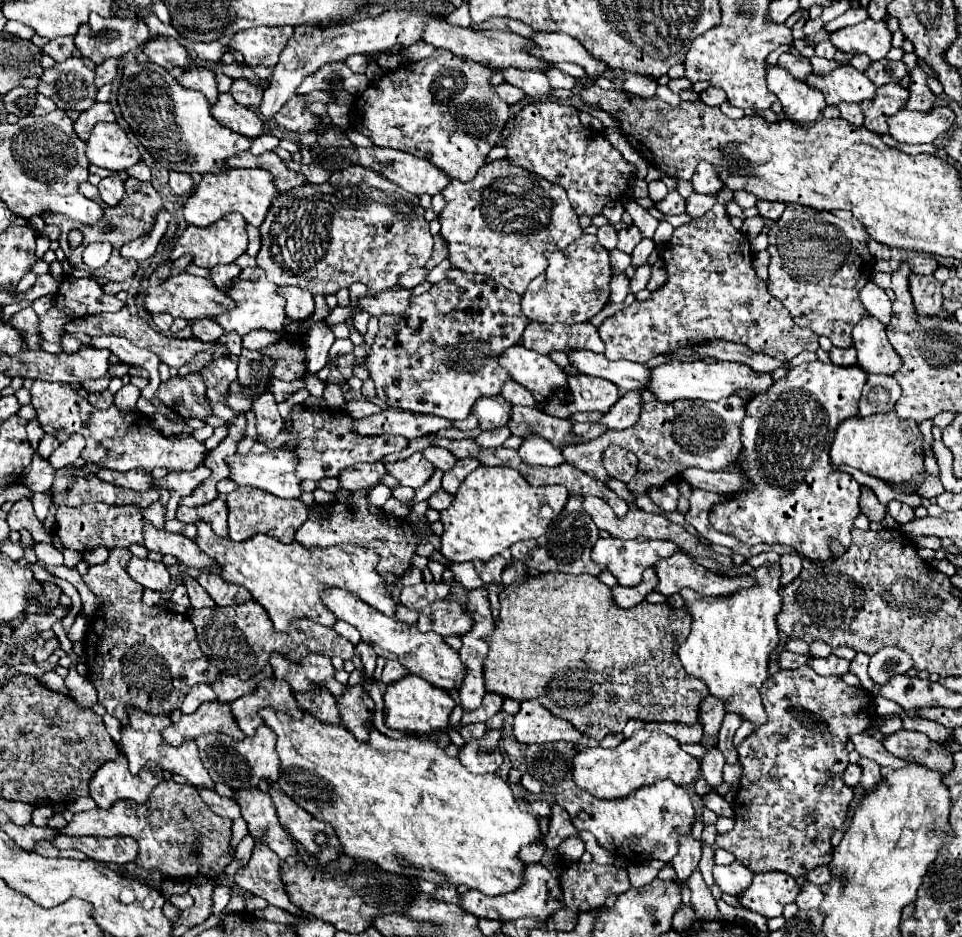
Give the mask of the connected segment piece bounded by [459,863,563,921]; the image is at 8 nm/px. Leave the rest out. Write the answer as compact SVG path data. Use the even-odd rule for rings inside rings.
M529 863L523 871L523 881L521 887L515 891L509 891L505 895L497 897L487 897L481 895L479 891L467 889L465 893L459 895L459 903L463 911L475 915L475 917L485 917L485 919L495 919L495 921L507 921L507 919L519 919L519 917L533 917L533 919L549 919L557 909L561 909L561 887L557 881L551 879L551 871L543 867L541 863Z

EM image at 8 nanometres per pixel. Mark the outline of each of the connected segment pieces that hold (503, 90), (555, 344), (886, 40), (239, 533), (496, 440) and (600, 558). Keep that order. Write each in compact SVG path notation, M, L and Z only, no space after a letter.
M509 83L495 85L493 91L495 91L497 95L501 95L501 99L505 99L505 103L509 103L509 105L515 105L515 103L519 103L519 101L525 99L525 93L523 93L523 91L517 91L517 87L513 87L513 85L509 85Z
M531 321L523 333L523 347L541 355L549 355L551 351L567 353L569 347L591 349L595 353L605 351L605 343L601 341L597 327L593 327L591 323L543 325Z
M865 19L857 25L837 29L829 35L829 41L839 51L857 51L871 57L871 61L883 59L891 49L891 31L885 21Z
M237 487L233 493L229 493L227 507L229 507L231 541L241 541L241 539L249 539L249 535L265 533L265 535L273 535L275 539L281 539L283 543L289 543L295 539L295 531L307 519L307 507L299 499L277 499L275 495L269 495L253 487Z
M501 427L501 429L493 429L493 431L483 431L479 437L477 437L477 443L481 447L499 447L503 445L503 441L511 435L509 427Z
M599 539L593 545L591 559L605 565L607 571L623 587L641 583L645 567L653 567L657 559L665 559L677 551L675 543L669 541L625 541L625 539Z

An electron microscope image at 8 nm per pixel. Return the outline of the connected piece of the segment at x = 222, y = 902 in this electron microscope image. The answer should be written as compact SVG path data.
M217 887L215 891L213 891L213 907L211 907L211 915L217 915L217 913L221 913L225 907L227 907L227 903L229 903L229 899L231 899L231 887Z

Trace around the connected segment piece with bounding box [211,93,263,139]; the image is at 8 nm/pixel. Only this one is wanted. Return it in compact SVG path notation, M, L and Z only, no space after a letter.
M221 93L217 103L211 105L211 115L227 129L241 133L249 139L255 139L263 133L263 121L257 111L239 105L229 93Z

